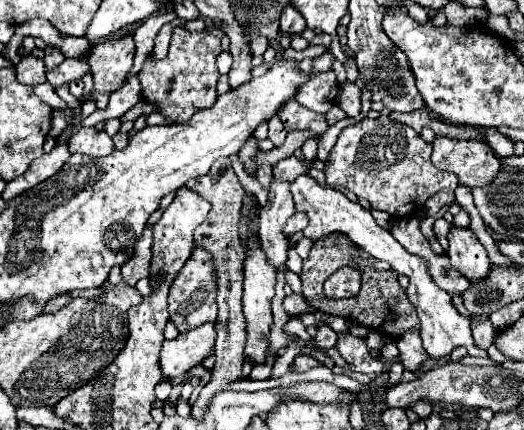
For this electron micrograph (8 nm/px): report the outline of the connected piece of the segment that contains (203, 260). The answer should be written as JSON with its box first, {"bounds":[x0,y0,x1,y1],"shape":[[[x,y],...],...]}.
{"bounds":[169,248,217,332],"shape":[[[195,248],[181,272],[175,276],[171,288],[169,288],[169,320],[177,326],[179,332],[195,330],[207,322],[215,322],[217,318],[217,302],[215,302],[215,290],[213,290],[213,276],[209,266],[209,254],[205,250]]]}

